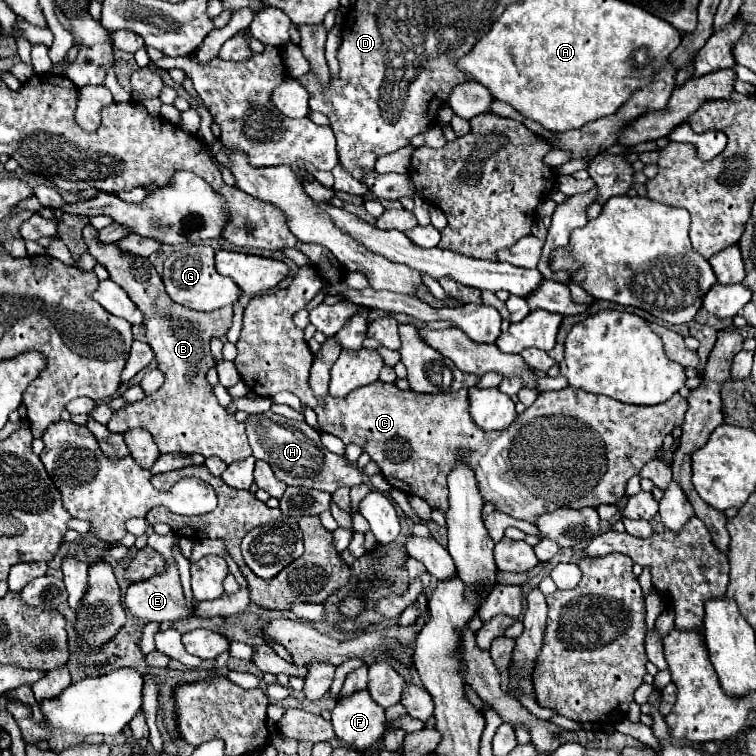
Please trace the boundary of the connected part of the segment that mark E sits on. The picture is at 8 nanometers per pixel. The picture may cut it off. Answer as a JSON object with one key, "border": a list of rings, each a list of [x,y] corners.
{"border":[[[152,534],[152,536],[148,536],[148,546],[154,548],[158,554],[162,554],[162,558],[166,560],[166,572],[156,574],[148,580],[130,584],[130,588],[124,594],[126,610],[132,612],[132,616],[136,616],[142,622],[174,622],[174,620],[184,620],[184,618],[194,616],[196,606],[186,602],[184,590],[182,590],[182,584],[180,584],[180,576],[178,576],[178,564],[176,564],[174,554],[172,554],[174,534],[166,534],[166,536]]]}

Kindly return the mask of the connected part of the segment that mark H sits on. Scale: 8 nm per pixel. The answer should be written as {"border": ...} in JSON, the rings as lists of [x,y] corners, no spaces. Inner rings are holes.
{"border":[[[269,410],[265,414],[250,414],[244,424],[252,454],[266,460],[272,466],[276,478],[288,486],[316,488],[334,494],[340,486],[356,486],[364,482],[362,472],[354,468],[346,458],[324,448],[320,434],[307,423],[287,419]]]}

